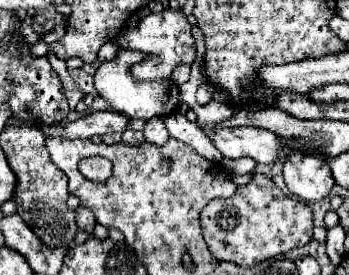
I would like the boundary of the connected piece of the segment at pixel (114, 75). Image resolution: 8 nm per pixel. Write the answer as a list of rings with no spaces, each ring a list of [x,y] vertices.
[[[121,50],[115,60],[103,62],[95,74],[95,88],[101,94],[105,102],[111,104],[115,112],[125,114],[127,118],[141,118],[149,120],[153,116],[165,118],[173,114],[179,108],[179,88],[175,86],[173,80],[161,80],[161,82],[147,82],[147,80],[137,80],[131,74],[131,66],[137,62],[143,62],[147,56],[143,52],[133,52],[133,50]]]

